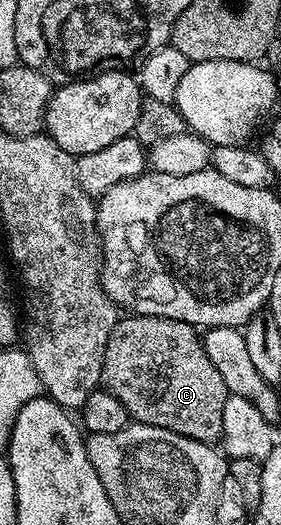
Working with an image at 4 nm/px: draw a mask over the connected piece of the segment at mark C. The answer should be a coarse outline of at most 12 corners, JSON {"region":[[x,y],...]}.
{"region":[[121,316],[102,385],[207,445],[230,395],[195,325]]}

